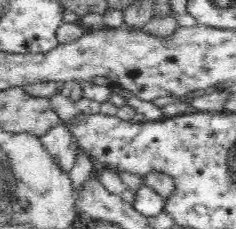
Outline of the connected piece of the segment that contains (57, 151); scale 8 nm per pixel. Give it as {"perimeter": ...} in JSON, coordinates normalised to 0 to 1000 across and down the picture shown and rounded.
{"perimeter":[[[280,541],[242,546],[199,590],[182,590],[169,616],[254,738],[297,755],[314,729],[322,672],[339,638],[318,620],[309,590],[284,568]]]}

